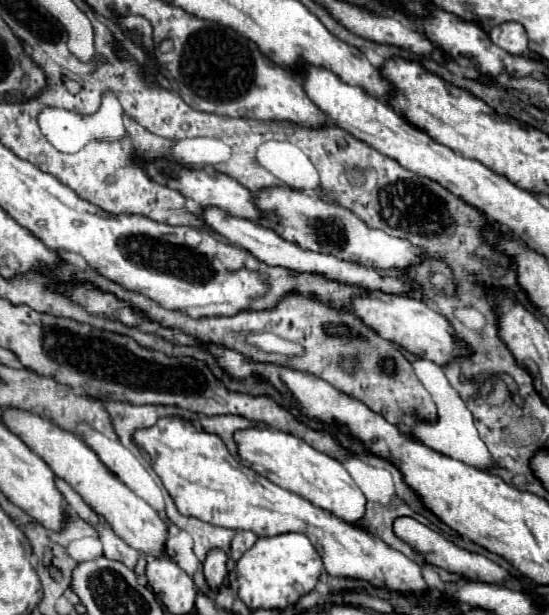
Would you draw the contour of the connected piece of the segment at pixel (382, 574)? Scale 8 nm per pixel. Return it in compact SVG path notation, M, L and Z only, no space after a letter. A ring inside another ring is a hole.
M159 418L155 426L137 430L135 442L149 452L153 470L173 496L181 514L223 528L253 530L257 536L301 532L317 548L329 576L363 580L373 588L385 588L405 596L421 596L427 592L427 582L415 560L393 550L369 530L349 524L339 516L309 504L309 500L269 482L251 468L245 468L227 452L219 436L203 432L201 426L195 428L181 418Z

